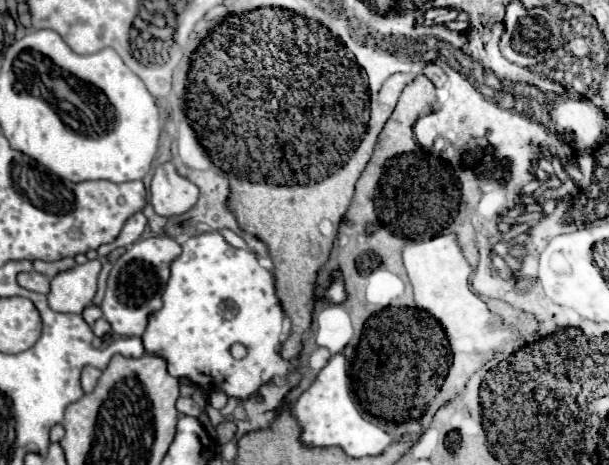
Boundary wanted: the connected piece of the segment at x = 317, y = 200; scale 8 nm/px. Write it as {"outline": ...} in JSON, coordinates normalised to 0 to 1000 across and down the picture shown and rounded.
{"outline":[[[652,157],[639,166],[622,204],[609,213],[609,256],[603,269],[603,290],[589,308],[580,338],[570,346],[567,359],[560,359],[553,372],[540,376],[530,389],[507,394],[507,398],[438,398],[438,394],[412,394],[396,385],[379,385],[379,424],[376,424],[376,449],[386,458],[389,480],[399,497],[409,497],[432,514],[442,527],[445,557],[452,566],[452,622],[461,643],[461,656],[468,673],[478,682],[478,720],[461,746],[461,763],[471,776],[491,772],[494,746],[498,746],[498,720],[511,708],[511,677],[517,660],[517,604],[521,583],[534,570],[540,557],[547,518],[553,510],[557,480],[573,449],[583,394],[599,363],[603,346],[609,342],[619,290],[626,286],[632,260],[642,252],[652,213],[658,204],[658,191],[678,170],[678,161]]]}

